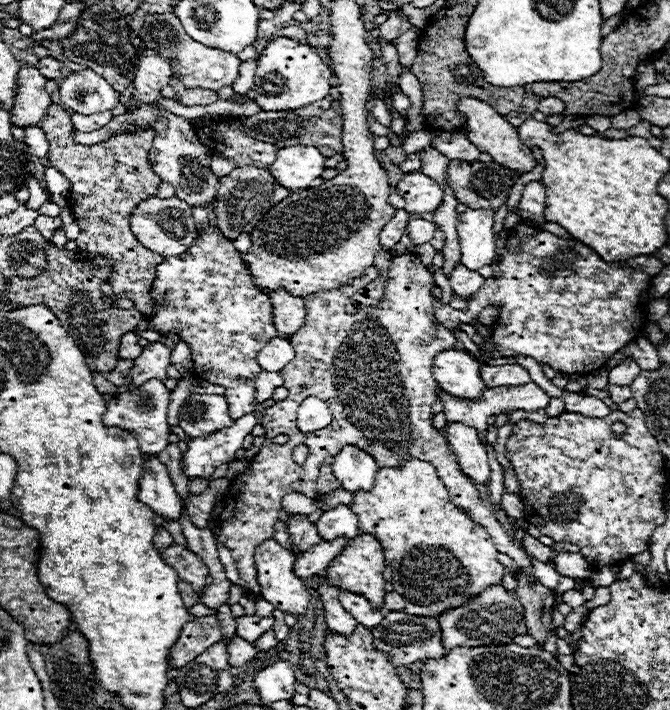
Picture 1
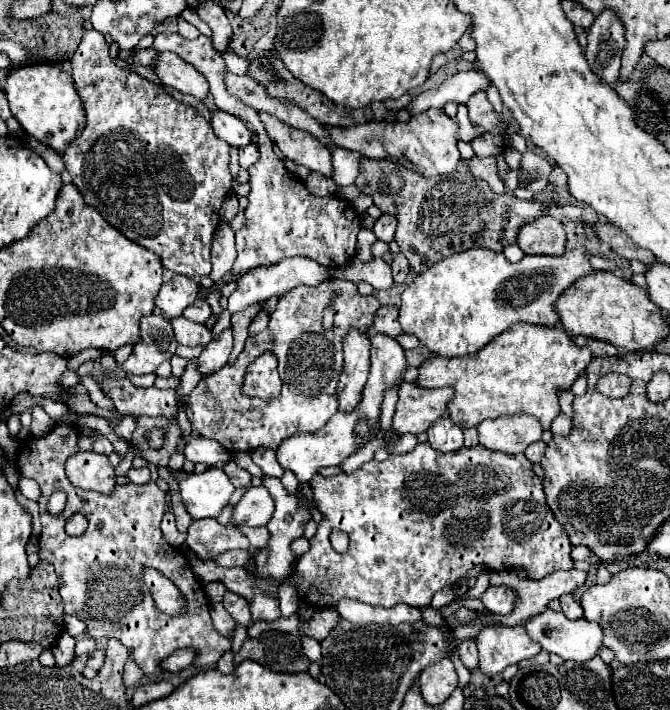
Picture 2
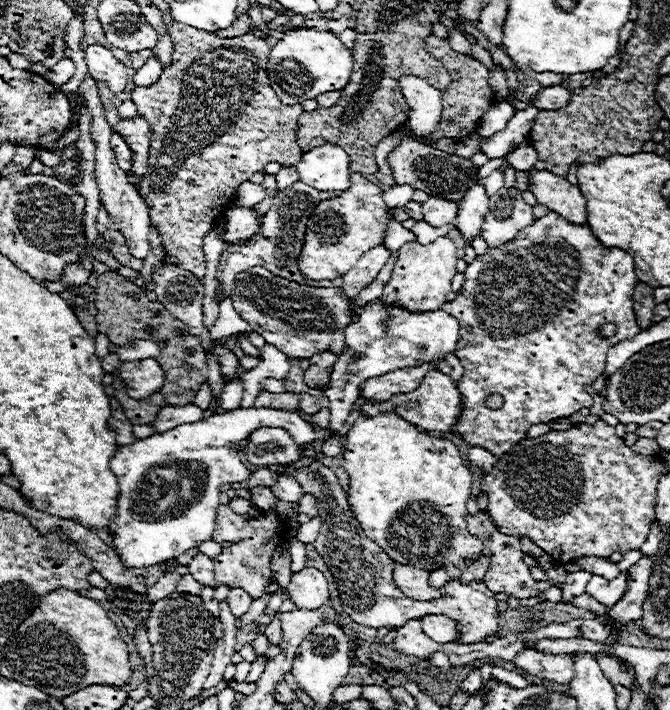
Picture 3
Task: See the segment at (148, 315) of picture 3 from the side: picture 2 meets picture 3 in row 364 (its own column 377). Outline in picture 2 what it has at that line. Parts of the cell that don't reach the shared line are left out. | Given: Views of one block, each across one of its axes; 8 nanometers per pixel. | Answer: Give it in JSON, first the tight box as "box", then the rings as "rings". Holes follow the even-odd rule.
{"box":[356,158,550,274],"rings":[[[362,158],[356,186],[372,196],[382,212],[396,216],[396,242],[416,274],[430,268],[430,264],[456,252],[466,252],[468,248],[502,252],[506,244],[514,244],[522,220],[530,220],[530,216],[538,216],[538,212],[546,212],[550,206],[548,202],[538,200],[518,200],[510,190],[494,194],[484,180],[474,178],[470,172],[454,172],[430,180],[390,160]]]}

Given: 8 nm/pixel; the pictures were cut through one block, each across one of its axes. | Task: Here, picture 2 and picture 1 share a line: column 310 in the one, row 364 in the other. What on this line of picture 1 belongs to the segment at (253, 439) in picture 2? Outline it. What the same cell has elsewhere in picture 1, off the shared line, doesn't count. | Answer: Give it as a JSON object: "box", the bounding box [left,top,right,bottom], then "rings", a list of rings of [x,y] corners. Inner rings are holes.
{"box":[216,254,554,646],"rings":[[[416,254],[394,256],[388,266],[384,300],[378,306],[366,306],[356,314],[348,314],[344,308],[346,300],[372,280],[376,280],[376,268],[370,266],[350,286],[304,296],[308,310],[306,322],[292,338],[288,338],[296,348],[296,358],[280,370],[284,386],[288,388],[288,398],[264,410],[264,446],[258,456],[250,460],[248,468],[236,476],[234,484],[230,484],[224,496],[224,510],[220,514],[220,532],[216,542],[224,544],[232,552],[236,570],[240,574],[240,586],[248,596],[258,600],[260,584],[256,578],[254,552],[264,540],[274,536],[280,500],[290,492],[300,492],[306,498],[318,500],[320,496],[340,488],[340,482],[332,476],[332,462],[344,444],[360,444],[360,448],[376,456],[376,464],[380,468],[396,468],[400,462],[410,458],[428,460],[448,488],[452,502],[460,504],[460,508],[464,508],[476,520],[476,524],[484,524],[496,544],[496,550],[508,554],[514,560],[514,566],[524,570],[516,594],[524,606],[528,634],[534,636],[542,646],[552,630],[550,608],[554,606],[554,592],[544,588],[540,582],[534,582],[536,578],[532,576],[528,554],[512,544],[512,538],[502,530],[494,514],[482,504],[474,484],[462,474],[456,458],[448,450],[444,430],[436,432],[432,428],[432,404],[436,402],[438,388],[430,372],[432,360],[440,348],[454,348],[456,344],[456,336],[446,328],[440,328],[430,312],[434,302],[432,290],[436,288],[436,282]],[[308,396],[324,400],[334,416],[330,426],[312,434],[304,434],[296,428],[298,406]],[[278,434],[286,434],[288,442],[274,444],[272,438]],[[298,444],[306,444],[310,448],[310,454],[302,466],[292,462],[292,448]]]}

